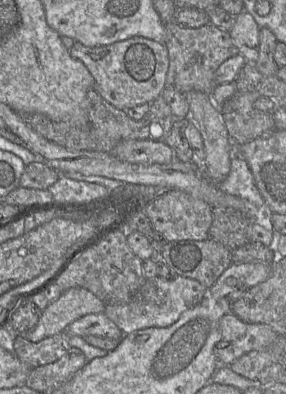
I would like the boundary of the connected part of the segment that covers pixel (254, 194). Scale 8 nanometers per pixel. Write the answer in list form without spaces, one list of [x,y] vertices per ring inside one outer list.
[[[233,155],[230,172],[223,181],[216,184],[222,191],[248,200],[263,212],[265,200],[255,184],[248,163],[243,158]]]

